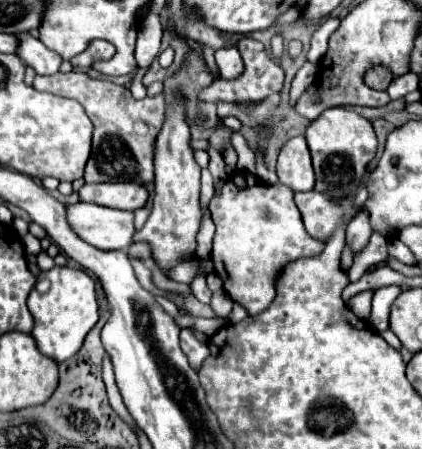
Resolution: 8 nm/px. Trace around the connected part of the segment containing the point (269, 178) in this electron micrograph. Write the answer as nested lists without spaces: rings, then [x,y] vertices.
[[[253,151],[253,153],[255,153],[255,169],[257,169],[257,175],[259,175],[263,181],[267,181],[267,183],[271,183],[271,185],[277,185],[279,181],[277,181],[277,175],[275,175],[275,171],[269,171],[269,169],[265,167],[261,153],[257,153],[257,151]]]

